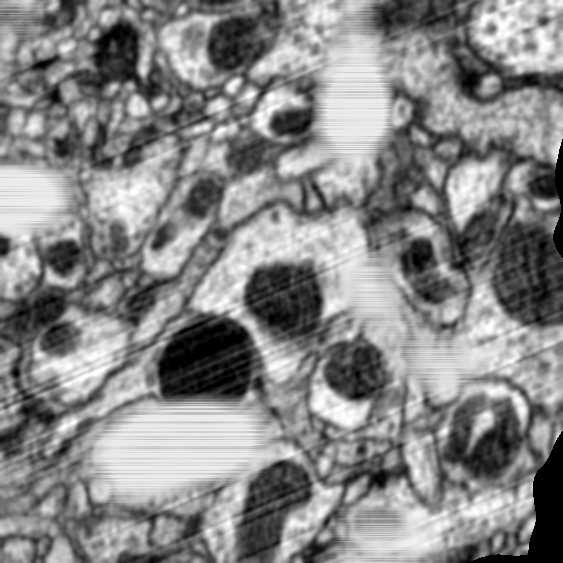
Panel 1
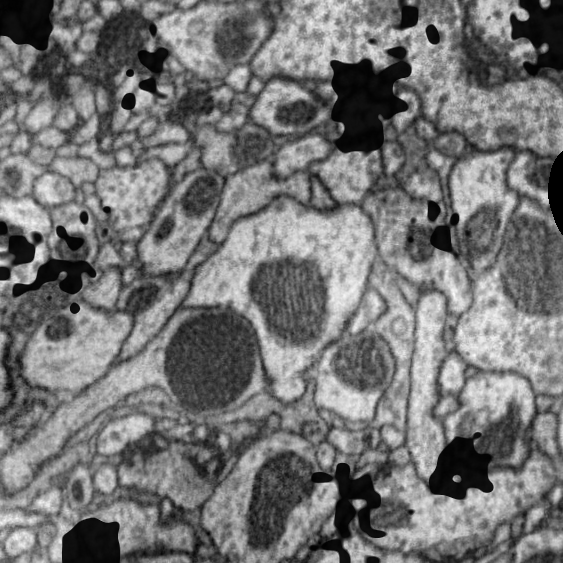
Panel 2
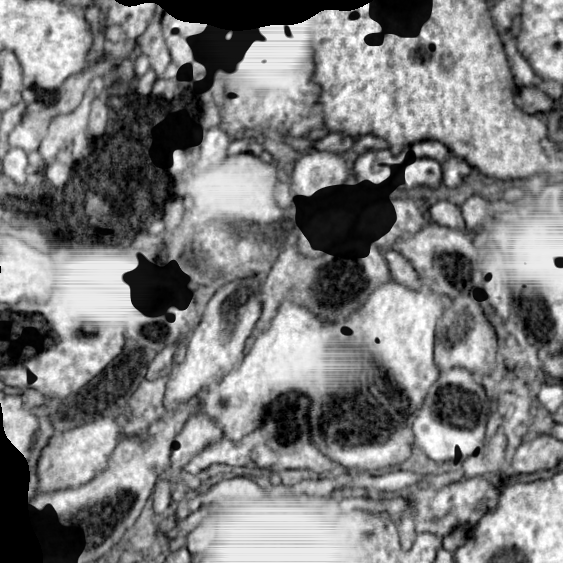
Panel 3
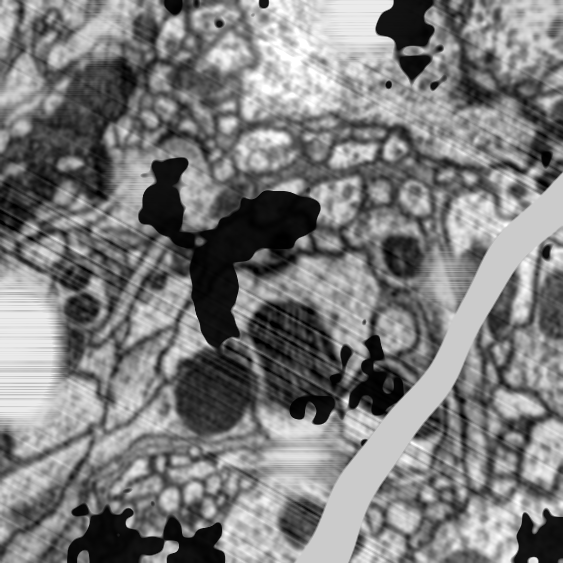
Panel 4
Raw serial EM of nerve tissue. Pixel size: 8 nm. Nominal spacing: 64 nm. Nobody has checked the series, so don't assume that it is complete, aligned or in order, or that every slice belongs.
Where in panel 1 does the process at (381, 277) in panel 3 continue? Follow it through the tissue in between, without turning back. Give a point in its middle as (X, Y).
(243, 194)

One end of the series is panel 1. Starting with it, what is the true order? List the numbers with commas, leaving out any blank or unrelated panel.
1, 2, 4, 3

